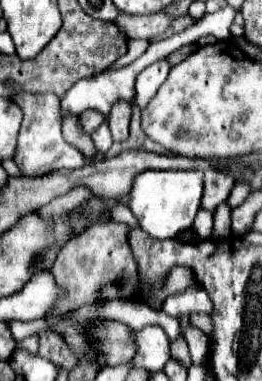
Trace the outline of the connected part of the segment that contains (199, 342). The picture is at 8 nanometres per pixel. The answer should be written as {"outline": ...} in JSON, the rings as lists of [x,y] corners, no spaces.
{"outline":[[[186,315],[180,317],[182,319],[182,325],[184,325],[184,339],[190,347],[190,355],[192,355],[192,361],[196,365],[204,365],[206,361],[206,353],[208,353],[208,339],[202,331],[190,331],[190,319]]]}

